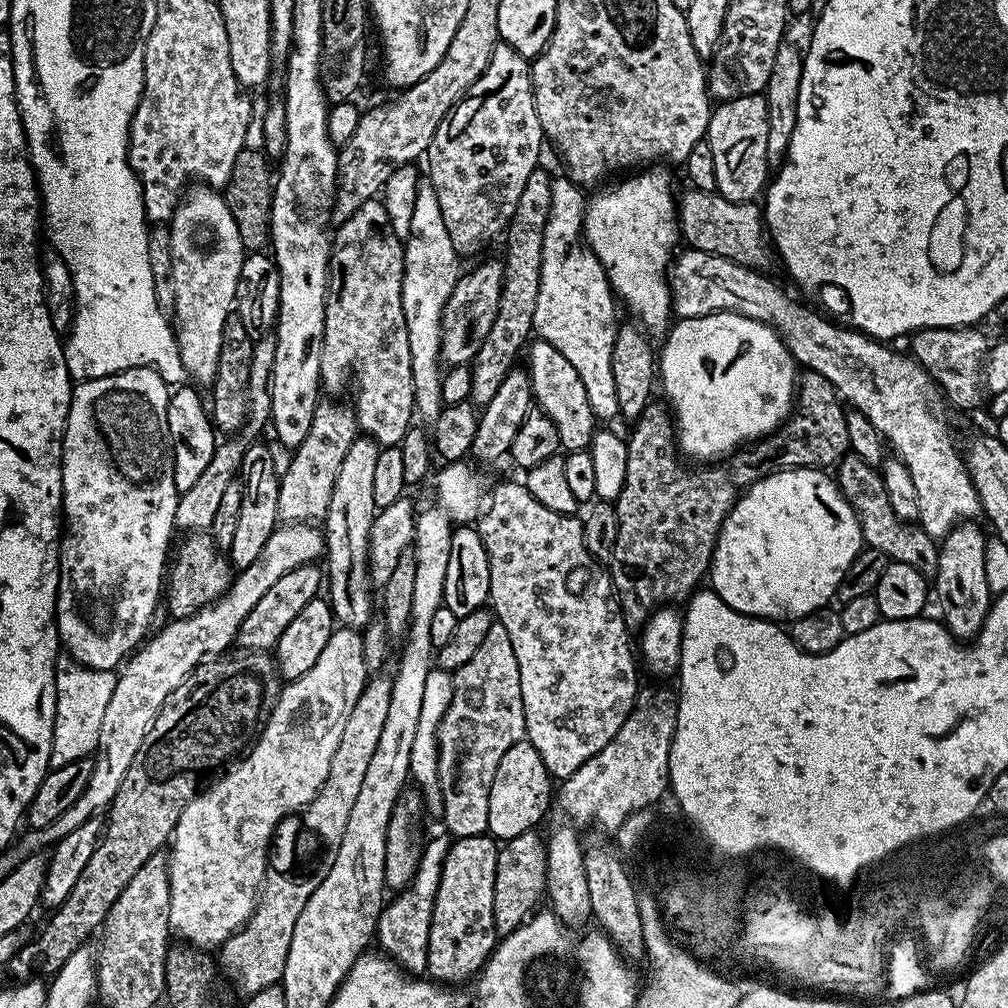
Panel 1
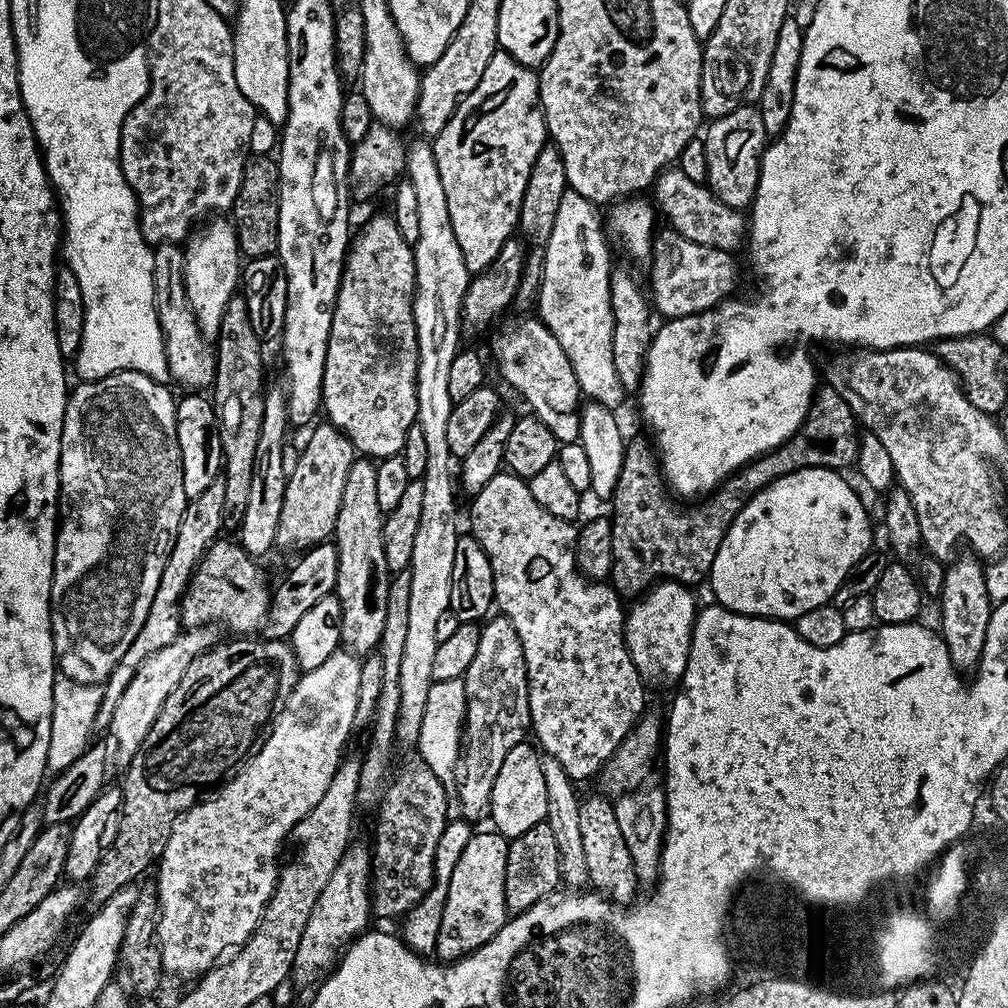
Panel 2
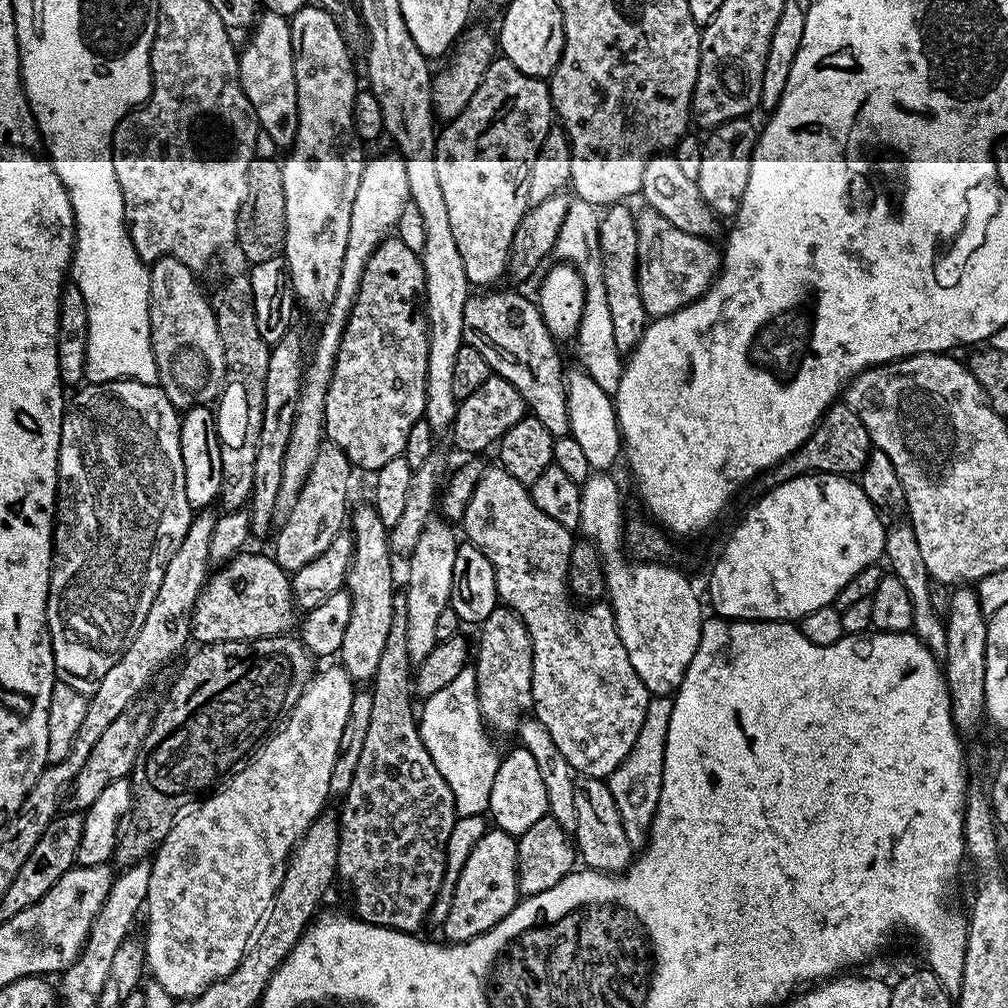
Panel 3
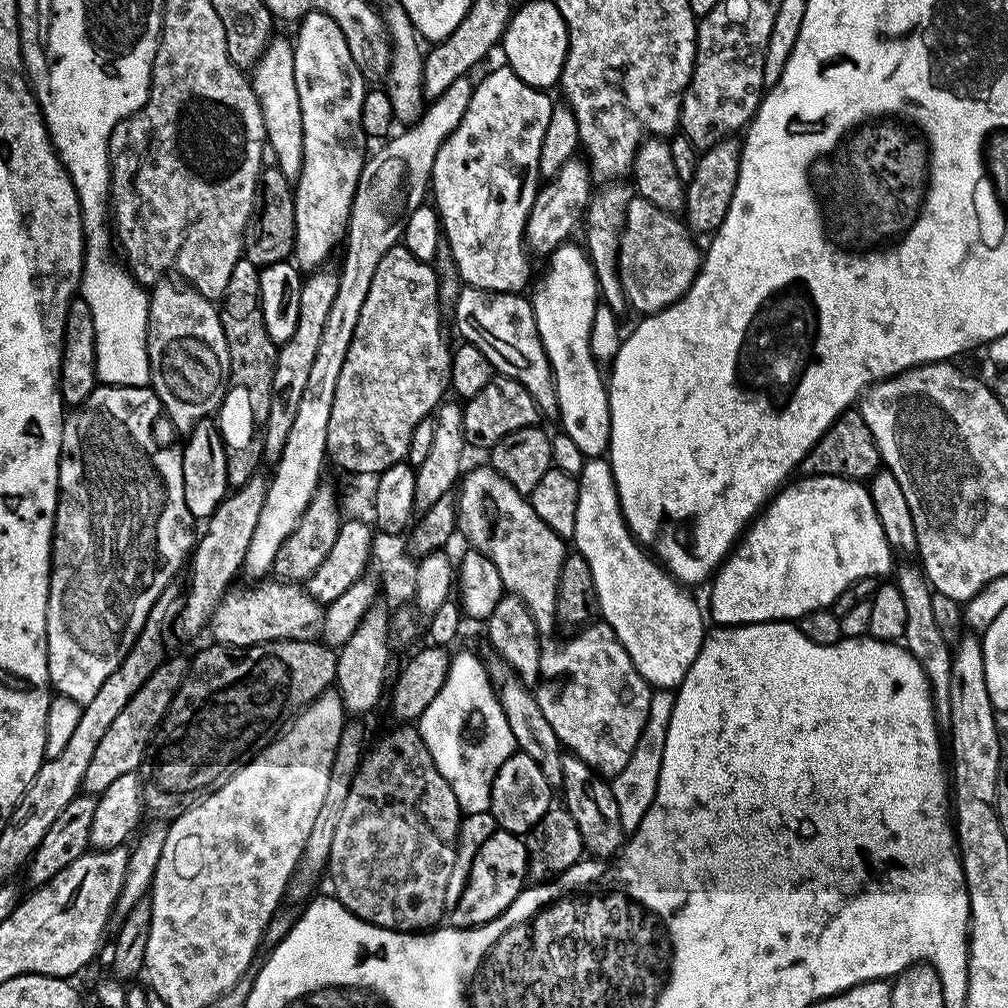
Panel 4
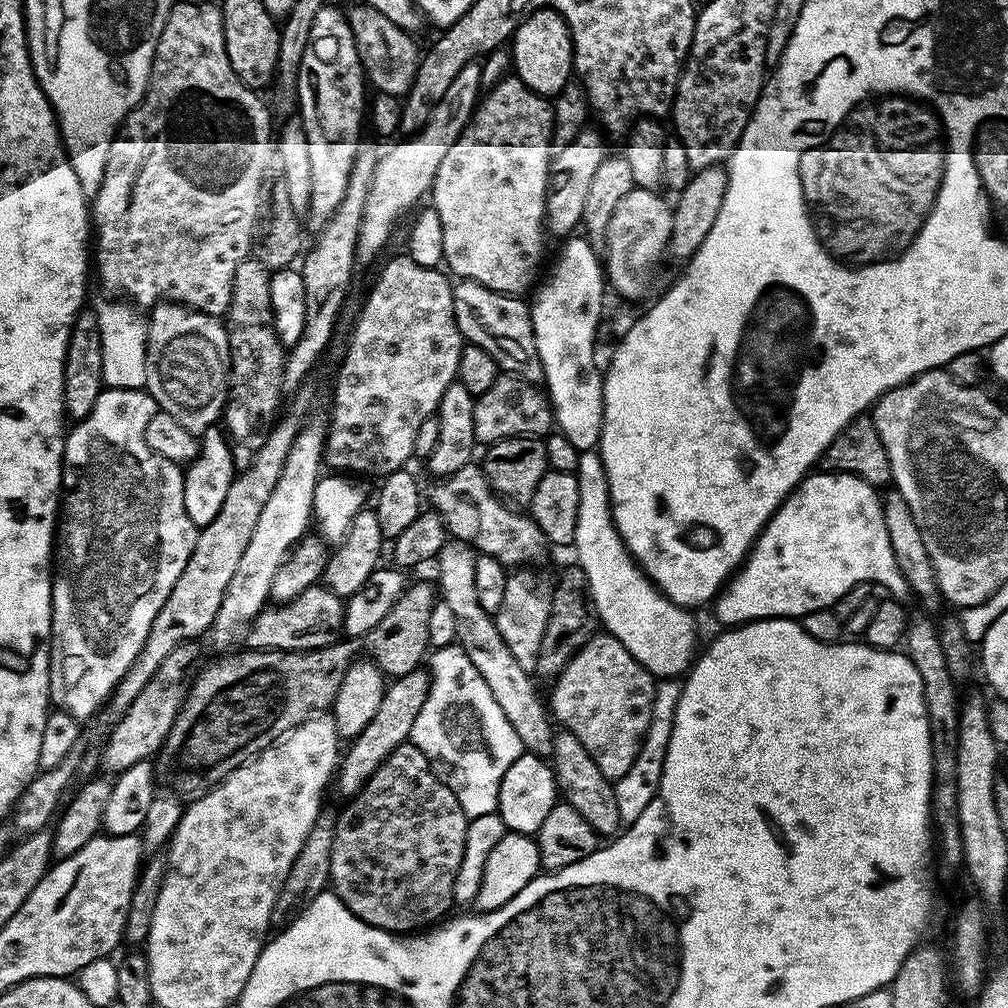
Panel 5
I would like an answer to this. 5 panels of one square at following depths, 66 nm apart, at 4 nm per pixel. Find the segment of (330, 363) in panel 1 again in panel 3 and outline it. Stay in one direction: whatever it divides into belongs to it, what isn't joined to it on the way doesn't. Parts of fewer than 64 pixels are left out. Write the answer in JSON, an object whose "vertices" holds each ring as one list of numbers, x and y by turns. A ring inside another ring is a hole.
{"vertices":[[389,235,387,240,383,240,376,247,374,254,370,254,370,262,366,262,366,270,362,274,362,282,356,295,356,301,350,310,342,334,342,342,338,346,336,365,330,378,330,390,326,390,324,435,327,443,338,446,338,450,342,450,342,454,346,454,346,458,352,464,353,469,369,468,369,470,375,470,386,466,386,462,404,455,406,438,410,438,410,426,414,426,414,422,418,422,423,417,424,407,426,406,426,362,428,361,428,318,424,311,423,298,424,264,420,261,417,252,410,250,410,246,406,246,406,242,402,242,399,236]]}

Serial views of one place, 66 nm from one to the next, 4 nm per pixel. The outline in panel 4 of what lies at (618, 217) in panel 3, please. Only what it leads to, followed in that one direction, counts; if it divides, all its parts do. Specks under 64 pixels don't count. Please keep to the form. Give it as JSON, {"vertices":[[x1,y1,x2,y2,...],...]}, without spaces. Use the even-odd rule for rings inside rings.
{"vertices":[[604,182,593,191,588,199,588,208,582,221,584,228,583,245,586,247,588,261,596,272,596,284,600,288,602,304,615,314,629,311,628,299,620,281,620,233,626,222,626,210,634,199,634,188,628,182]]}

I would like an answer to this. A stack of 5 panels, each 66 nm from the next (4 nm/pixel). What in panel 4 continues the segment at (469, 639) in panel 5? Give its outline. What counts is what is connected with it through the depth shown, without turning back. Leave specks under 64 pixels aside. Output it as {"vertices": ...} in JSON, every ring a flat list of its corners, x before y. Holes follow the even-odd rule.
{"vertices":[[494,662,488,664,488,674,492,678,496,697,506,714,506,722,510,722,510,734,514,734,517,749,530,754,530,758,538,762,538,770,542,770,542,775,548,784,559,786,562,782,562,758,565,753,562,751,558,734,554,734,550,722,546,722,546,717,542,714,542,706,538,706,529,685,525,684,515,672,499,663,496,664]]}

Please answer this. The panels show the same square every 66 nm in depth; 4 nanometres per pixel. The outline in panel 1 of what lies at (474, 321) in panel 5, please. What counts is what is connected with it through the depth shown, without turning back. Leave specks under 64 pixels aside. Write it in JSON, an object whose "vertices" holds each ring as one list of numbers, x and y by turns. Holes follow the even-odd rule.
{"vertices":[[533,339,527,345,526,371,532,380,533,401,543,409,558,426,558,438,565,453,582,451,592,443,592,435,598,431,598,419,590,406,586,387,574,366,547,340]]}

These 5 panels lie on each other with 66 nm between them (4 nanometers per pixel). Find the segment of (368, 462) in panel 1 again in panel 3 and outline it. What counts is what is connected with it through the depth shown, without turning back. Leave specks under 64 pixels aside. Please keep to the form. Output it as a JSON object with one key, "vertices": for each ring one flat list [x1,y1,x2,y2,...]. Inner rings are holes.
{"vertices":[[365,502,351,509,350,512,350,535,352,538,352,561,348,563,348,578,346,591,352,599,350,610,350,622,346,622,346,635,342,638,342,646,338,653,339,667,346,670,346,674,353,682,371,681,374,670,378,670,378,662,382,655,382,649,386,646,386,638,389,636,391,615,394,613,394,596,397,589,392,587,392,560,394,553,388,547,388,529,378,518,375,507]]}

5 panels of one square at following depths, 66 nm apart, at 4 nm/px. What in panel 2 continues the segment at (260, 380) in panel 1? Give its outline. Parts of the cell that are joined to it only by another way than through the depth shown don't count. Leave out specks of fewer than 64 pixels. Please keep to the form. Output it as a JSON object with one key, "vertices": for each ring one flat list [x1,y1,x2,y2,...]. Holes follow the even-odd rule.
{"vertices":[[220,478,213,481,209,488,202,490,202,494,198,494,198,498,189,500,186,510,182,514,182,522,178,522,178,534,174,538,172,549,166,558,166,566,162,566,162,578,158,578,158,590,154,594,154,602,150,602,150,611,146,614,146,622,142,622,142,630,138,630,134,642,130,642,130,650,126,650,126,654,122,654,118,666,114,666,114,670,102,685,104,693,100,709,97,712,97,725,107,726,111,722,111,716,114,714,114,708,118,705,122,692,130,685,130,680,134,678,134,674,142,666,142,662,145,662,146,658,156,650,161,650,173,642,174,638,178,637,182,631,180,603,188,588,192,572,200,565,200,560,204,557,204,551,221,535,223,500,225,500,225,491,223,479]]}

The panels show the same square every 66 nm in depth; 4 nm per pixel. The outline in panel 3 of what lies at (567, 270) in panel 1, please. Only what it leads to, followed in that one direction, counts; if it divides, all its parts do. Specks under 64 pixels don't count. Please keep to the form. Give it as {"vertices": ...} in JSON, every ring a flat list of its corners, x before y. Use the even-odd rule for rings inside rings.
{"vertices":[[573,197,566,212,566,219,555,240,553,255,563,263,575,268,584,286,583,318,574,336,581,369,592,377,602,390,614,396,621,380,624,360,614,341,614,326,611,325,610,310,607,308,605,278,602,276,602,260,595,252,596,237,600,233,600,217,597,207]]}

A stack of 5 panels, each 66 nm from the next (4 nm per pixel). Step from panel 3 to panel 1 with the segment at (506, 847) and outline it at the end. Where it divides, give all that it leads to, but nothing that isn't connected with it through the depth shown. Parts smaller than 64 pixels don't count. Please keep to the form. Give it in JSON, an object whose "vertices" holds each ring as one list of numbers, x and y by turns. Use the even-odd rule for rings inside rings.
{"vertices":[[491,835,461,836,448,846,428,939,427,975,444,986,471,981,498,943,494,926,494,870,498,844]]}

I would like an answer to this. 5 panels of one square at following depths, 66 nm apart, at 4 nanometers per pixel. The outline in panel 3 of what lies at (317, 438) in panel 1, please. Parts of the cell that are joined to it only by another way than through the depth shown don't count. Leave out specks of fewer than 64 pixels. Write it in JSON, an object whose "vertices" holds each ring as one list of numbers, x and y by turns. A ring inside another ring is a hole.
{"vertices":[[325,443,320,447,294,506,283,517,284,525,276,536,276,549,271,549,270,552,281,570,289,574,302,570,306,562,314,562,314,558,325,552,330,542,334,542,334,538,345,531,346,521,350,516,348,487,352,484,352,475,353,466,346,454,338,450,338,446]]}

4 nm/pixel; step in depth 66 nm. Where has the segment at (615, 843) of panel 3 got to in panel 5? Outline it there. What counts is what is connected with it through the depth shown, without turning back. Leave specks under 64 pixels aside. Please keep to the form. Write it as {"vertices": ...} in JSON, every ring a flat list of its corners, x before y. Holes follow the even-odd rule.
{"vertices":[[560,730,552,738,550,763,552,773,556,775,556,786,563,803,578,810,578,814,582,814,582,818,590,822,597,837,615,837,622,828,616,789,613,781,608,780,606,774,602,774,602,770,598,770,598,762,590,758,590,750,586,750,586,746,582,746,582,742,578,742,578,738,574,738,572,732]]}

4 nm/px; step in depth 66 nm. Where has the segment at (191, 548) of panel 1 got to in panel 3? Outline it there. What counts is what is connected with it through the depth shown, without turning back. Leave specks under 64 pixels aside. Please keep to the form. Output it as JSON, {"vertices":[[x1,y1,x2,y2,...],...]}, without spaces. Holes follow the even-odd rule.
{"vertices":[[248,551,237,552,223,566,217,567,220,569,217,572,215,569,204,584,191,615,191,639,197,645,217,644,227,640,261,640,267,636,282,636,293,631,298,612,292,603,292,582,289,573,281,570,271,555,259,556,256,552]]}

